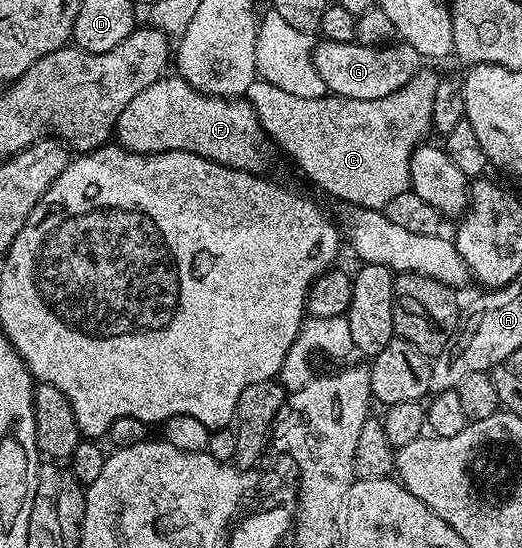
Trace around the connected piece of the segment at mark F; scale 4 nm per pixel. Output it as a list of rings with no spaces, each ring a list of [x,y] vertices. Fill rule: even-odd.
[[[175,73],[158,79],[153,85],[149,85],[149,89],[141,89],[141,93],[137,93],[137,97],[133,97],[129,105],[125,105],[121,117],[117,117],[113,135],[118,146],[125,148],[126,151],[136,151],[142,155],[152,155],[158,151],[197,153],[211,163],[220,163],[238,171],[252,173],[262,172],[264,170],[262,167],[267,163],[269,140],[250,103],[239,97],[223,99],[220,95],[206,95],[190,87]]]

